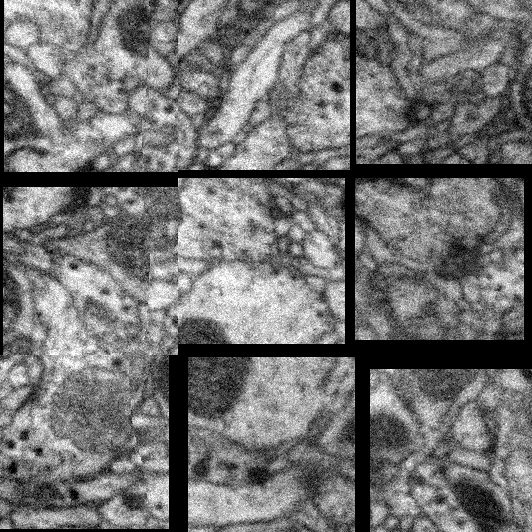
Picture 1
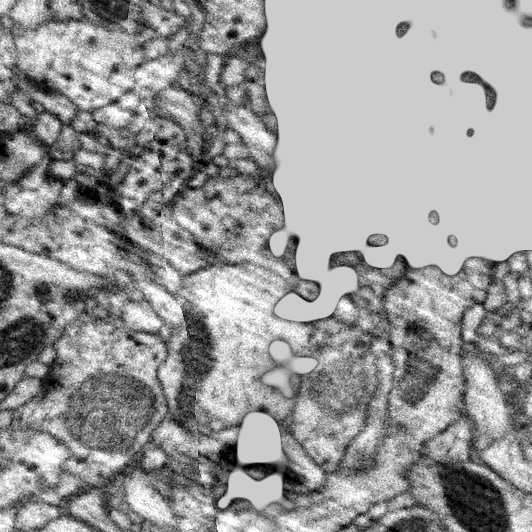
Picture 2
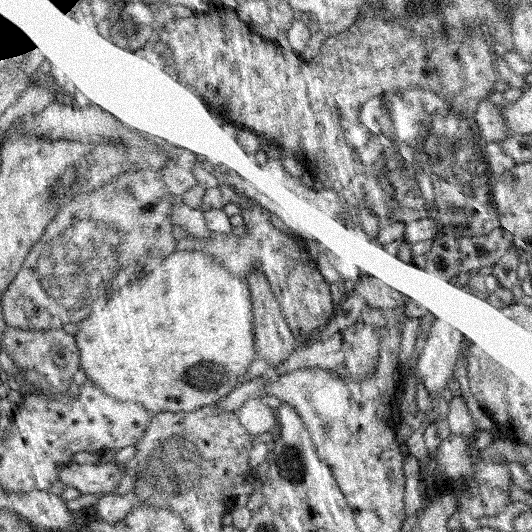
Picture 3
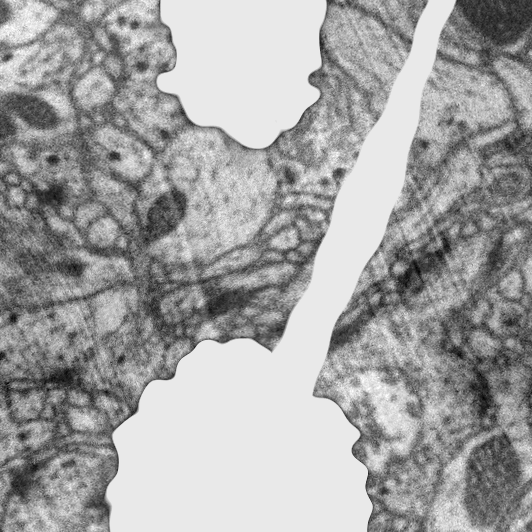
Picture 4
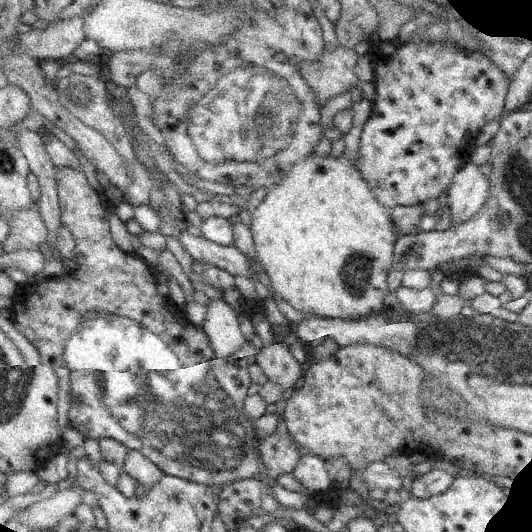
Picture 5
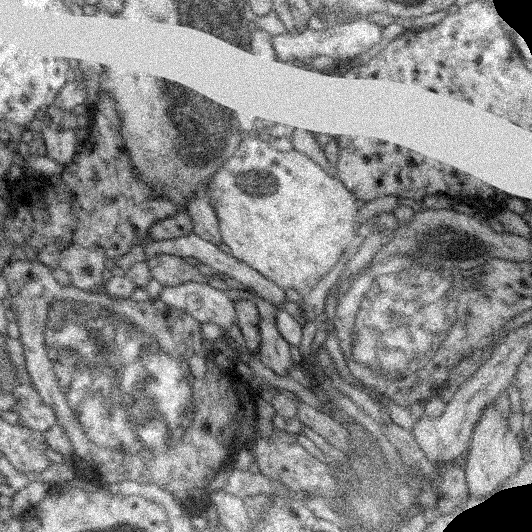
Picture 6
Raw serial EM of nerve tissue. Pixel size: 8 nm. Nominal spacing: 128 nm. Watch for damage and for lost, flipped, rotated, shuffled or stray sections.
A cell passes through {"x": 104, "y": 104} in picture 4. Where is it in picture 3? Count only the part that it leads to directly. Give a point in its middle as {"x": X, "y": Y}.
{"x": 100, "y": 478}

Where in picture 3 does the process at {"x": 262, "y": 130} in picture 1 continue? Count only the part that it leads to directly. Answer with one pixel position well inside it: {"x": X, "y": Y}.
{"x": 306, "y": 300}

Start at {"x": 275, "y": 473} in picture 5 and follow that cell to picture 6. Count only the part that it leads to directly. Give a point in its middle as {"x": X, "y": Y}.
{"x": 86, "y": 267}

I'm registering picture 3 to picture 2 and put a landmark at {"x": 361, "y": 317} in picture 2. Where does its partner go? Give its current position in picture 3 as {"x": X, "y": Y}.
{"x": 152, "y": 199}

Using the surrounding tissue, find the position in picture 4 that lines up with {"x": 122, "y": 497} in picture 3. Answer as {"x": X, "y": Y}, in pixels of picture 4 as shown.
{"x": 73, "y": 92}

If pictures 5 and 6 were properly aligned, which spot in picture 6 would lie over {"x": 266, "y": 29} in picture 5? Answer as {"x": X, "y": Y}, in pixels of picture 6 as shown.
{"x": 499, "y": 292}

